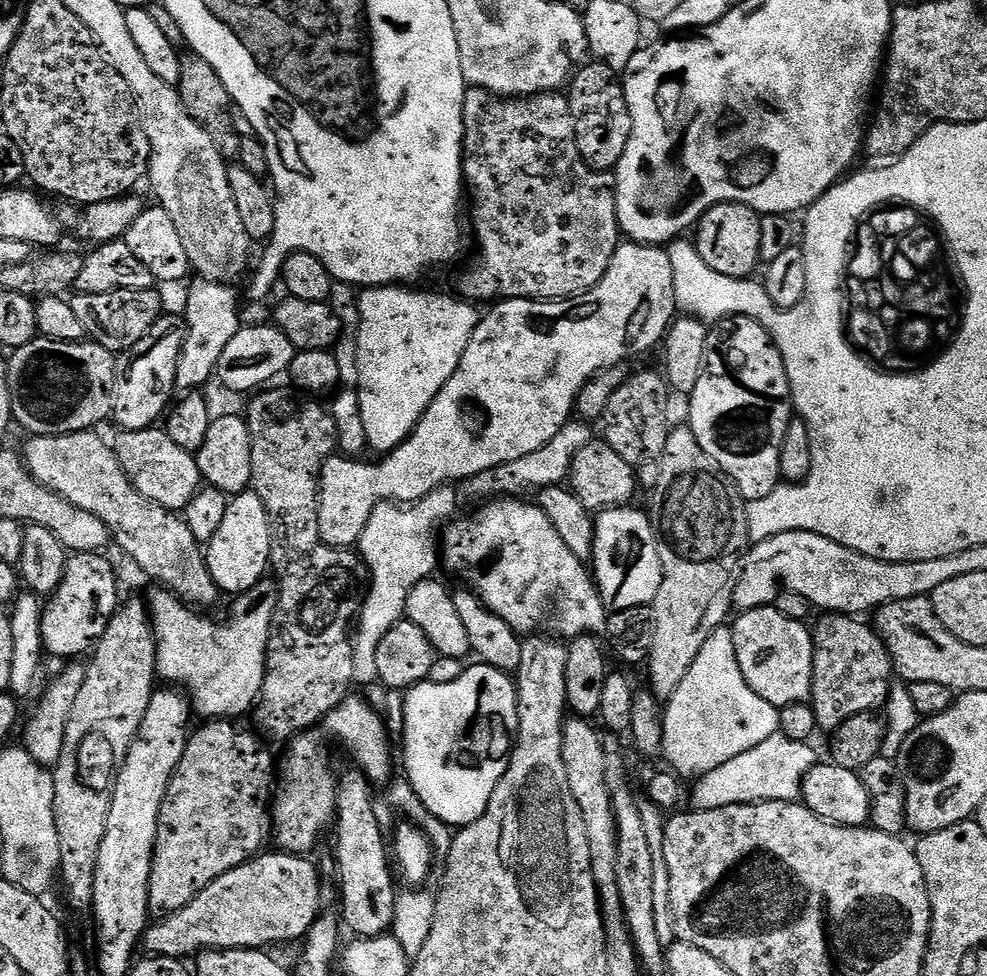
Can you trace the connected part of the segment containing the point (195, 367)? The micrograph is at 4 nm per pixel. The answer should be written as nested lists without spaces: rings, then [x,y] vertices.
[[[196,278],[188,286],[188,305],[182,309],[184,323],[188,325],[188,337],[176,367],[176,386],[181,393],[203,389],[203,384],[216,376],[222,350],[226,350],[230,338],[234,338],[234,334],[238,334],[242,327],[240,308],[236,305],[236,292],[232,284],[215,284],[213,280]]]

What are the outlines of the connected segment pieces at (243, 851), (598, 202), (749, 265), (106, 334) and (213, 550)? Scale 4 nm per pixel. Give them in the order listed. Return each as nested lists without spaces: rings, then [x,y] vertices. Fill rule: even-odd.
[[[210,720],[201,725],[197,732],[195,729],[189,735],[182,762],[178,762],[170,786],[166,786],[166,798],[162,798],[162,810],[158,814],[148,895],[148,915],[153,921],[182,910],[182,906],[190,906],[214,878],[261,855],[263,844],[270,840],[269,804],[278,772],[277,757],[272,757],[273,749],[255,731],[236,729],[232,720]]]
[[[469,87],[464,93],[464,187],[466,189],[466,200],[472,203],[472,232],[476,235],[476,244],[480,247],[480,261],[473,266],[472,272],[468,272],[460,280],[459,295],[469,302],[481,302],[480,300],[488,300],[487,302],[499,302],[506,300],[568,300],[572,296],[581,296],[583,292],[588,292],[594,286],[598,286],[598,282],[602,282],[602,274],[606,274],[606,270],[610,266],[610,258],[614,258],[616,249],[622,243],[622,233],[620,223],[618,222],[618,202],[616,201],[616,177],[612,172],[594,172],[589,168],[588,164],[582,158],[582,154],[578,150],[578,142],[576,141],[576,120],[570,114],[570,106],[568,105],[567,95],[561,94],[559,91],[540,92],[536,96],[525,96],[523,98],[505,98],[496,96],[493,92],[487,92],[485,88]]]
[[[734,202],[715,204],[710,210],[706,210],[706,214],[702,214],[699,222],[694,225],[694,243],[702,262],[706,262],[706,266],[719,274],[726,274],[726,278],[749,279],[754,273],[752,271],[762,264],[760,218],[760,213],[750,206]]]
[[[150,287],[146,290],[123,288],[122,290],[114,290],[106,294],[86,294],[82,292],[73,295],[70,303],[74,314],[78,317],[78,322],[82,322],[82,330],[85,337],[91,343],[101,344],[102,347],[114,354],[123,354],[128,349],[133,348],[138,342],[142,342],[142,338],[146,338],[146,334],[152,329],[154,322],[159,320],[165,311],[164,304],[160,301],[160,296],[156,291],[155,287]]]
[[[251,490],[231,497],[228,509],[214,530],[214,538],[206,546],[208,569],[221,593],[239,594],[265,579],[272,558],[272,527],[262,506],[262,498]]]

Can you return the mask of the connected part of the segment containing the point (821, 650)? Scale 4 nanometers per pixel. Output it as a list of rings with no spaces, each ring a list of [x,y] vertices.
[[[824,614],[811,629],[814,646],[814,678],[811,705],[817,729],[831,734],[854,714],[883,709],[894,681],[892,659],[871,623],[851,616]]]

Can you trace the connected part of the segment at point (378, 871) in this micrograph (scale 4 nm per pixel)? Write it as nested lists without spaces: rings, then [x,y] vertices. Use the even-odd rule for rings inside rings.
[[[352,770],[348,777],[339,781],[336,790],[336,819],[334,833],[336,832],[336,868],[340,871],[340,904],[342,909],[342,924],[357,937],[383,936],[391,929],[394,922],[396,897],[398,888],[392,885],[392,876],[388,873],[390,868],[390,852],[384,849],[384,832],[380,829],[380,820],[372,809],[372,791],[368,778],[359,770]]]

